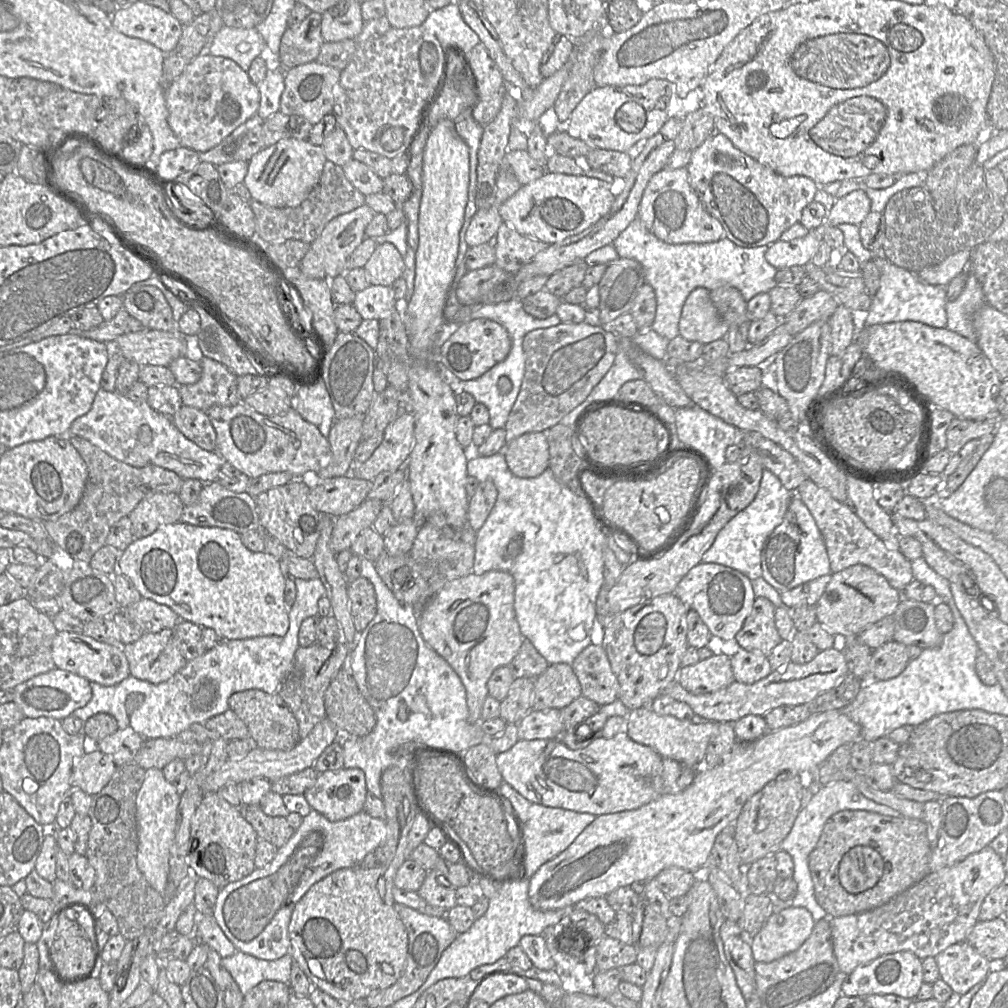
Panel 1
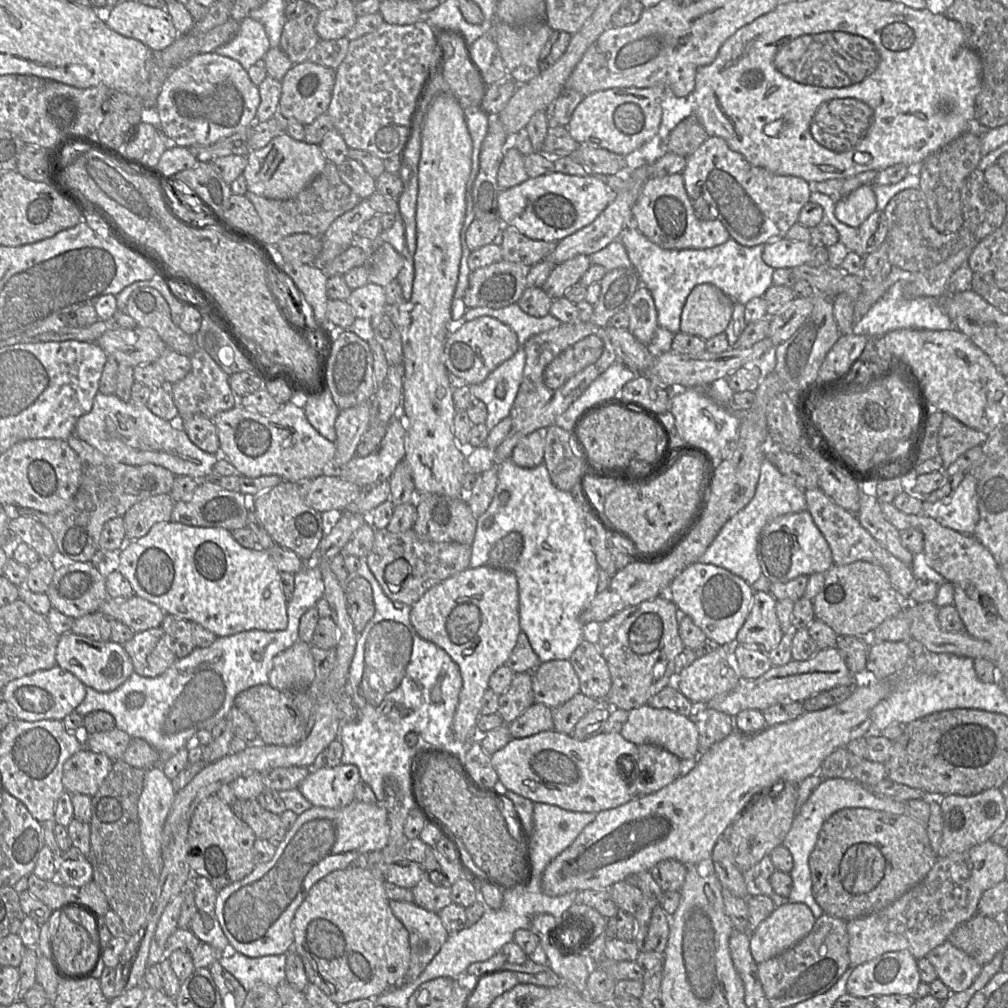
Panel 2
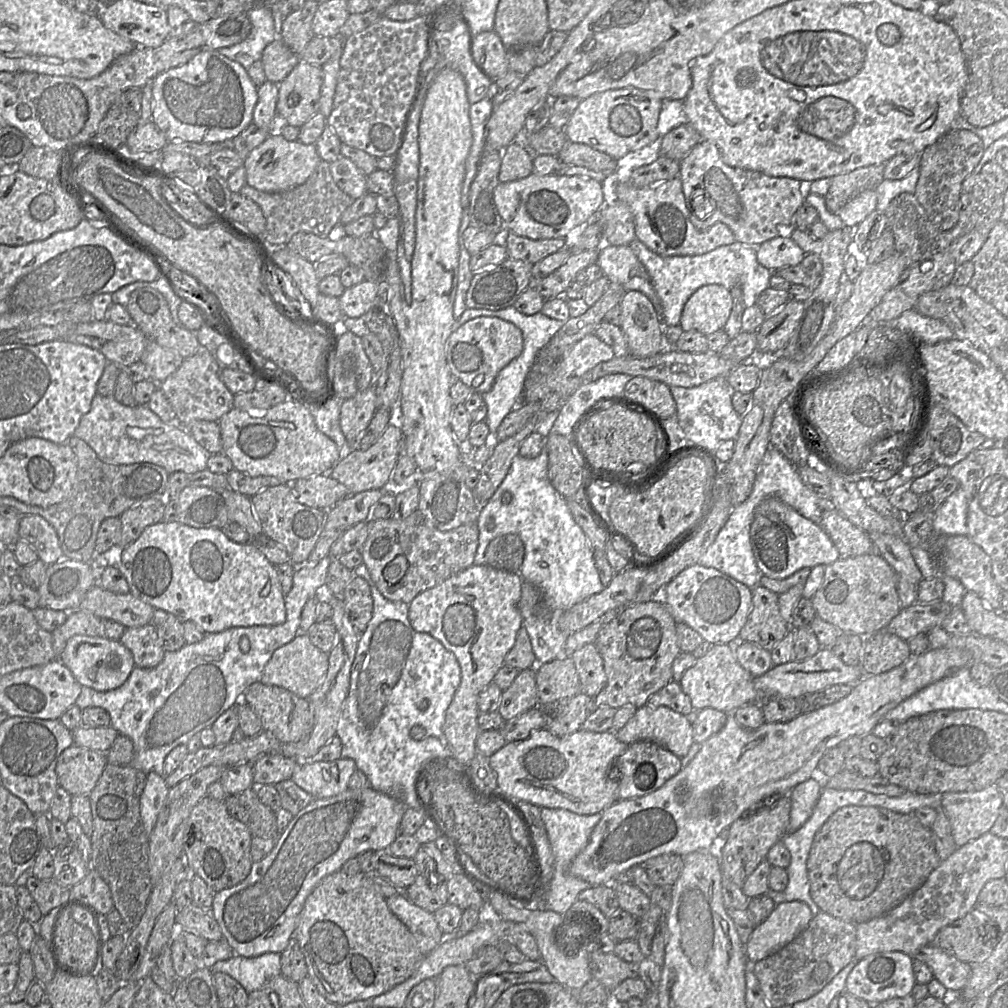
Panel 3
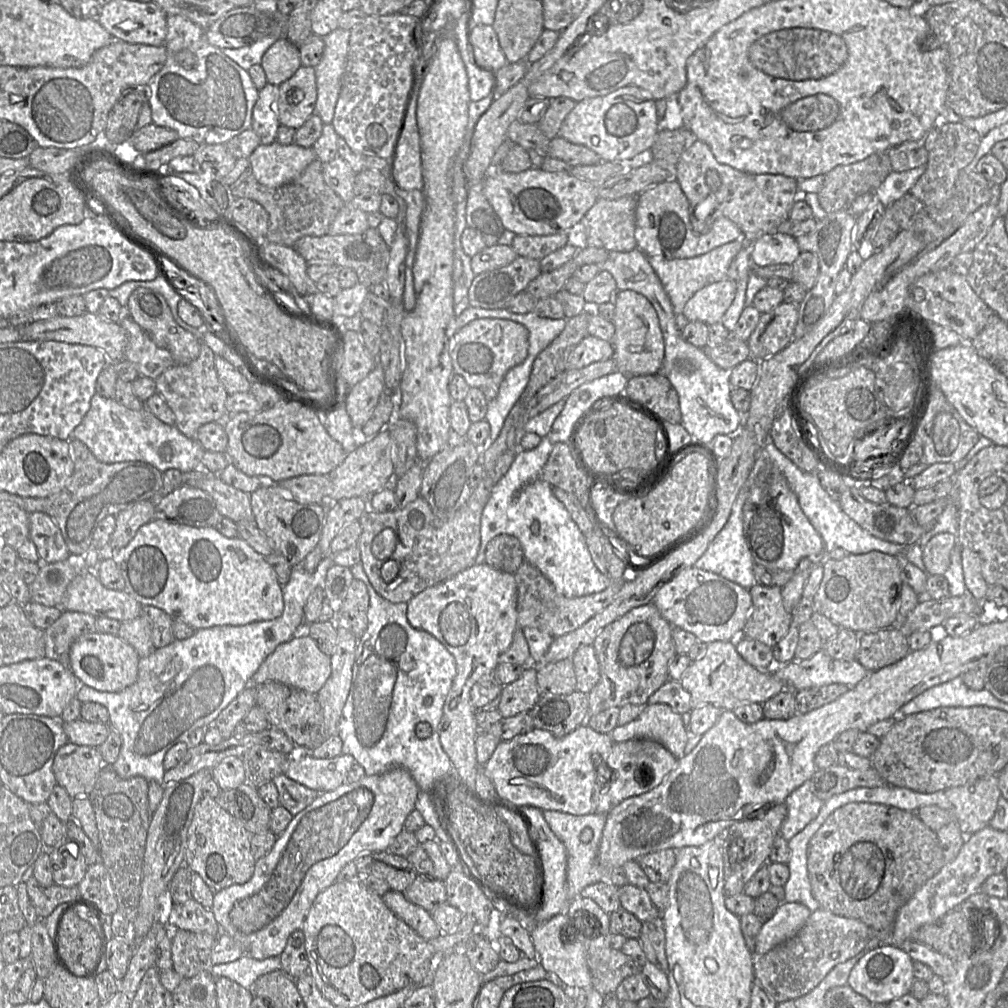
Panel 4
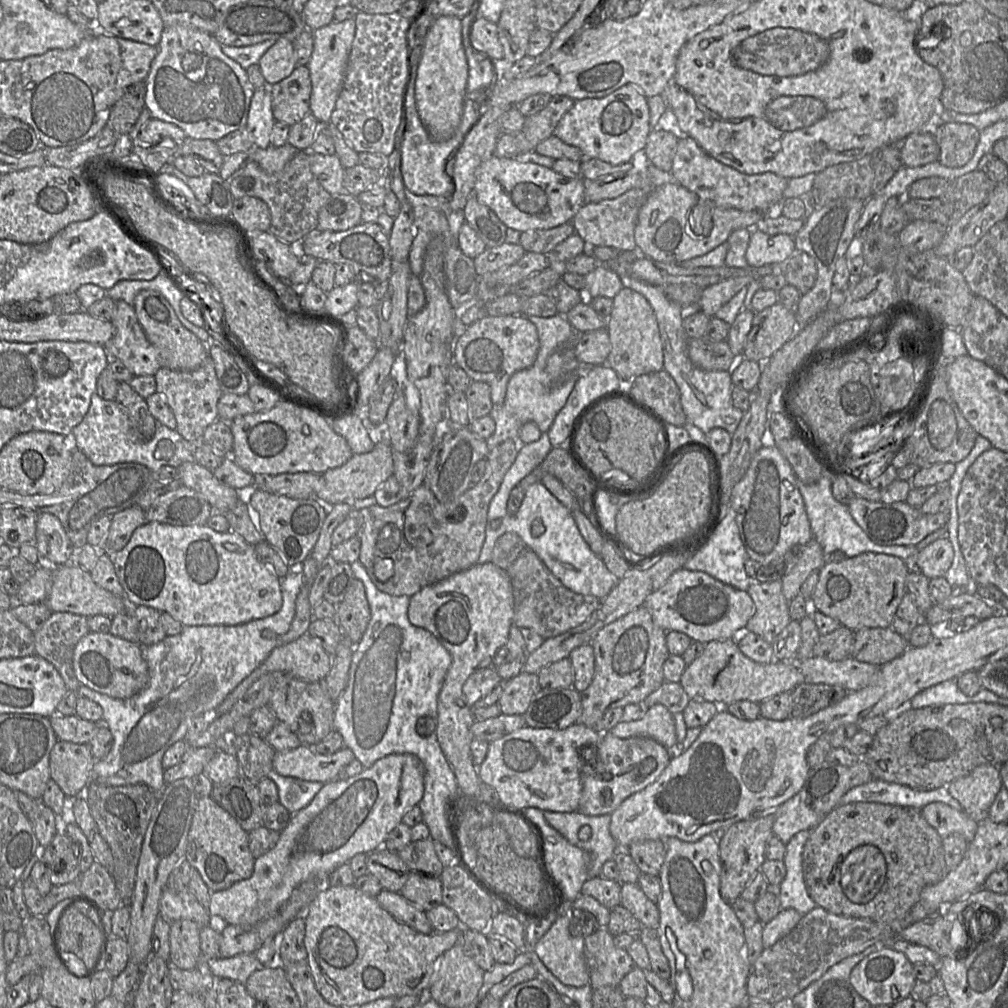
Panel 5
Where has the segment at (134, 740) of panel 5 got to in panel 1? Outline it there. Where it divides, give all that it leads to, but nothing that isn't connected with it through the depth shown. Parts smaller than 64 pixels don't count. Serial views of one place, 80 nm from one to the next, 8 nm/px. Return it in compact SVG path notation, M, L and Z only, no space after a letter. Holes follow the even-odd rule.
M319 577L294 579L294 583L296 599L289 609L289 628L285 636L224 640L202 656L187 661L173 677L160 684L139 680L131 675L114 686L90 682L91 700L71 715L85 722L98 713L106 713L116 719L121 730L133 729L145 739L169 738L188 730L194 723L205 724L209 719L230 710L229 699L235 693L250 689L277 693L283 681L294 671L294 656L300 647L298 633L303 620L318 615L318 601L326 596ZM131 693L143 694L144 702L129 715L125 703Z

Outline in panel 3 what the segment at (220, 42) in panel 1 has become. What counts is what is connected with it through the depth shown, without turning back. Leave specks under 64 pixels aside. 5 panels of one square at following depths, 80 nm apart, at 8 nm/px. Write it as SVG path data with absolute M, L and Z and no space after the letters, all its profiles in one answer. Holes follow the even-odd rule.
M269 7L252 9L247 16L251 23L248 37L238 44L218 49L220 54L238 62L246 70L261 60L264 49L277 39L274 18Z

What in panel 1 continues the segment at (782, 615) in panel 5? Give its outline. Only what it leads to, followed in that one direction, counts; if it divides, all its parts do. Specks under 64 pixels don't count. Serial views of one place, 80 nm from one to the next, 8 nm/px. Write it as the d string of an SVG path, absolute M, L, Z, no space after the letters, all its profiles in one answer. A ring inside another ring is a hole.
M756 597L751 613L735 636L733 646L768 657L782 641L775 625L775 611L776 607L770 600Z

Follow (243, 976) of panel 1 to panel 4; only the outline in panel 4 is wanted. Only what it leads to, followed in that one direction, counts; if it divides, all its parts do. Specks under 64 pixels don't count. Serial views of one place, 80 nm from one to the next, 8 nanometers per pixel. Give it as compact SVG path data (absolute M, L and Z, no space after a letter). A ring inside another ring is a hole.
M243 955L235 961L205 966L205 968L208 968L215 978L227 977L242 987L251 989L259 976L281 969L281 962L279 957L258 960L249 955Z

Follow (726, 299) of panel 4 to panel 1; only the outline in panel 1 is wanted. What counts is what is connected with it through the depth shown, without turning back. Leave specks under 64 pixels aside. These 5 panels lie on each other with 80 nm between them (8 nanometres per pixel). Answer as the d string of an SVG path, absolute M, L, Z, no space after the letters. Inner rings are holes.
M703 287L694 289L686 299L679 322L679 334L688 341L703 345L725 338L729 330L727 324L718 314L710 298L710 291Z

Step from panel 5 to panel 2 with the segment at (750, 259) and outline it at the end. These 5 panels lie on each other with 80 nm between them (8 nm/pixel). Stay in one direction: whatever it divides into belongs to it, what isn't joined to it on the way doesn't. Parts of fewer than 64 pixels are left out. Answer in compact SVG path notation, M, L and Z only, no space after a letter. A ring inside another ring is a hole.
M786 237L774 239L764 245L763 261L774 269L792 269L808 263L812 245Z

